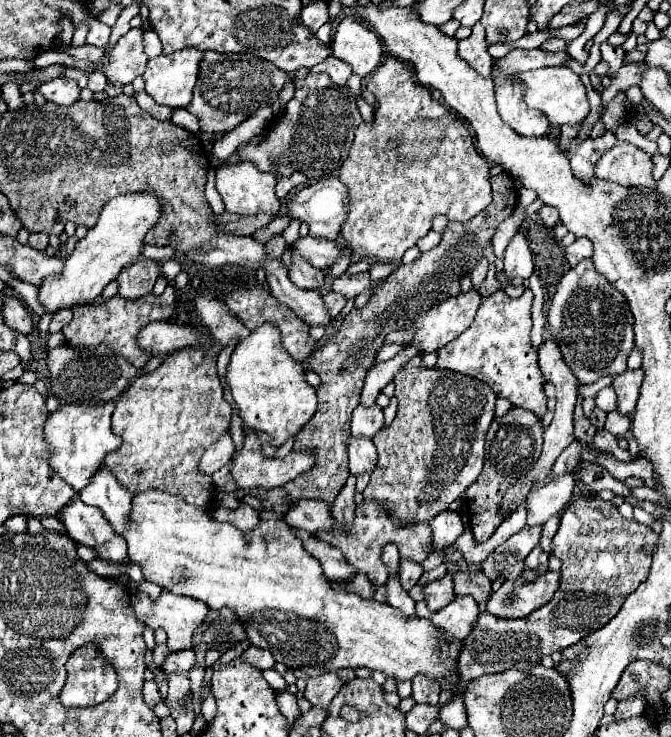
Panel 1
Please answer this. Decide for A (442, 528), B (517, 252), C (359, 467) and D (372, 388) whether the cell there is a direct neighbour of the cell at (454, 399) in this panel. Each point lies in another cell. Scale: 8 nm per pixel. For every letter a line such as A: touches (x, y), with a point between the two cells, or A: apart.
A: touches (437, 513)
B: apart
C: touches (377, 456)
D: touches (403, 365)

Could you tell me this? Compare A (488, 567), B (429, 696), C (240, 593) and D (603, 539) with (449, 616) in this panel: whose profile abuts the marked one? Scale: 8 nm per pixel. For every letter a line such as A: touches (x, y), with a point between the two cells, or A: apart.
A: apart
B: apart
C: touches (439, 628)
D: touches (473, 629)

